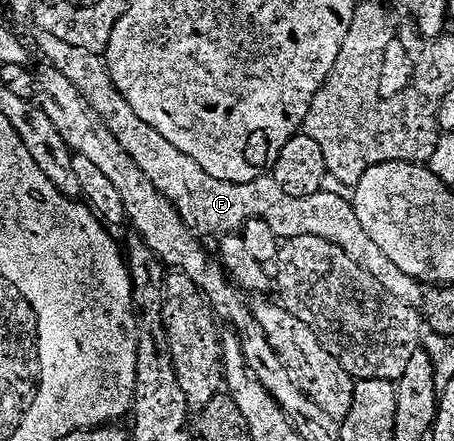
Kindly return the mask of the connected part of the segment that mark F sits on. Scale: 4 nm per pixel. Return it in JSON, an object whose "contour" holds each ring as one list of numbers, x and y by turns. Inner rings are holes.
{"contour":[[36,28,36,44,45,57,47,63,53,64,78,90,82,90,82,98,98,110,102,122,110,126,110,134,122,142,122,150,138,162,138,170,158,186,158,190,178,210,178,214,184,219,184,223,197,233,216,232,215,234,235,233,240,230,248,219,262,219,270,224,274,234,279,238,301,236,310,234,314,238,326,238,326,242,334,242,362,270,374,274,375,280,382,282,394,298,402,298,402,302,420,306,423,302,425,289,421,281,414,279,406,270,400,269,379,246,374,243,374,238,366,234,362,222,358,222,358,214,354,214,354,206,351,200,338,198,338,194,330,194,326,191,318,191,314,194,299,196,298,194,286,194,278,182,274,182,271,174,265,174,254,178,250,182,230,182,222,178,214,178,214,174,206,174,190,154,182,154,174,142,166,142,150,122,142,122,138,114,134,114,130,102,122,96,118,86,114,84,114,78,110,78,108,64,103,55,94,50,85,50,83,46,74,46,71,42,62,42,55,34]]}

